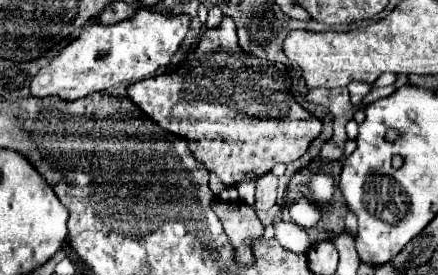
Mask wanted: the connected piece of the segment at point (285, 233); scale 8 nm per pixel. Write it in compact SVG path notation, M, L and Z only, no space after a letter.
M289 221L275 223L275 239L281 243L281 247L285 247L293 253L305 253L307 247L311 247L307 231Z

